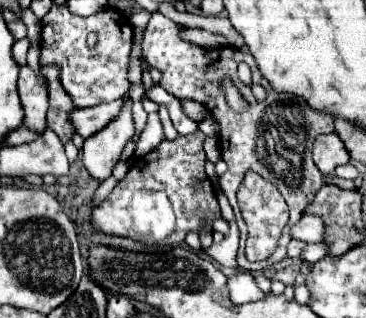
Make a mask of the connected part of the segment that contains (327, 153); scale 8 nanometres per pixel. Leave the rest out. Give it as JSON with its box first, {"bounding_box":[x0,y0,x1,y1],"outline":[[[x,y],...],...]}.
{"bounding_box":[314,134,350,174],"outline":[[[322,134],[314,142],[314,162],[322,174],[332,174],[336,166],[350,162],[350,154],[338,134]]]}

